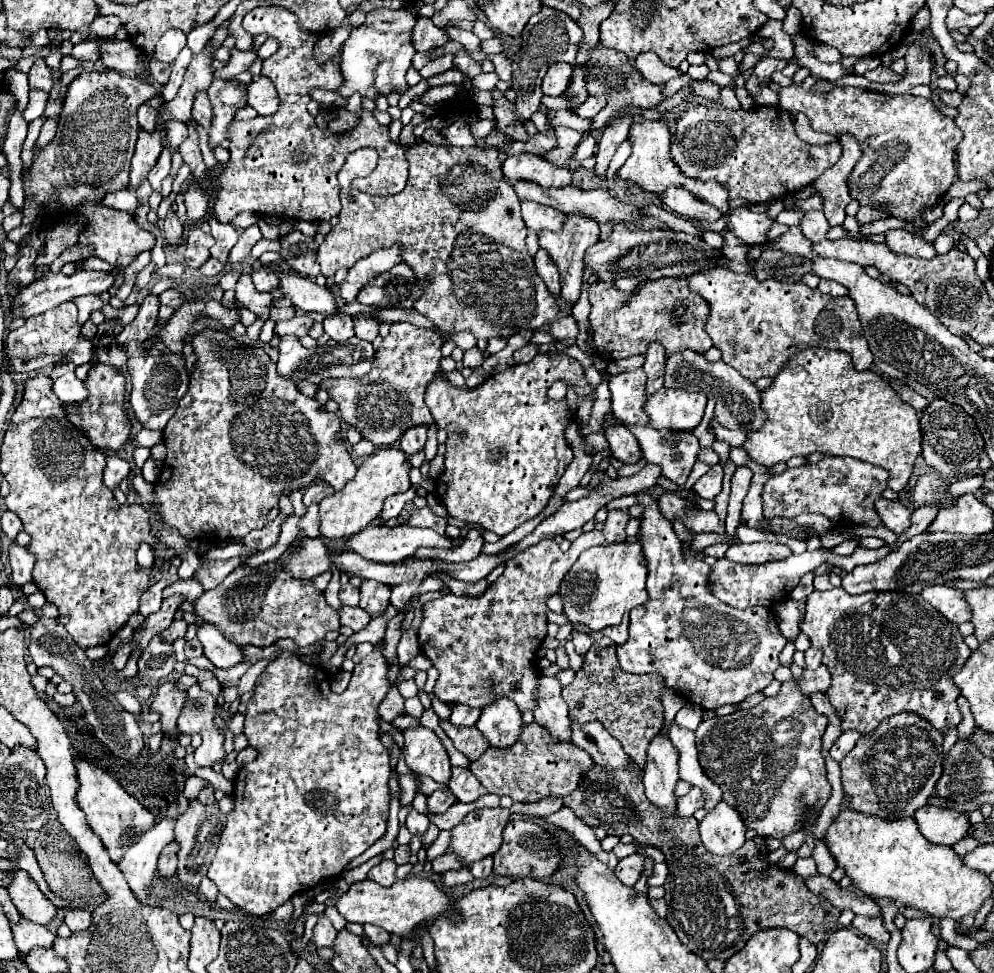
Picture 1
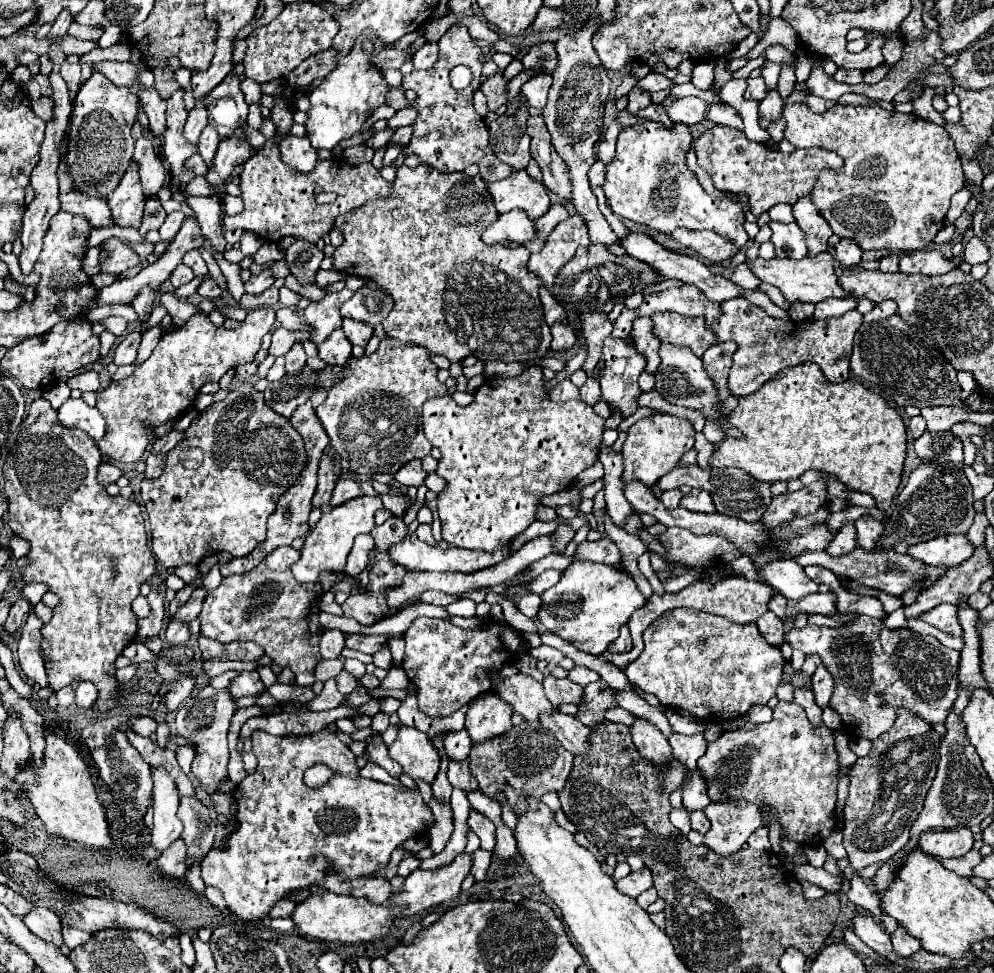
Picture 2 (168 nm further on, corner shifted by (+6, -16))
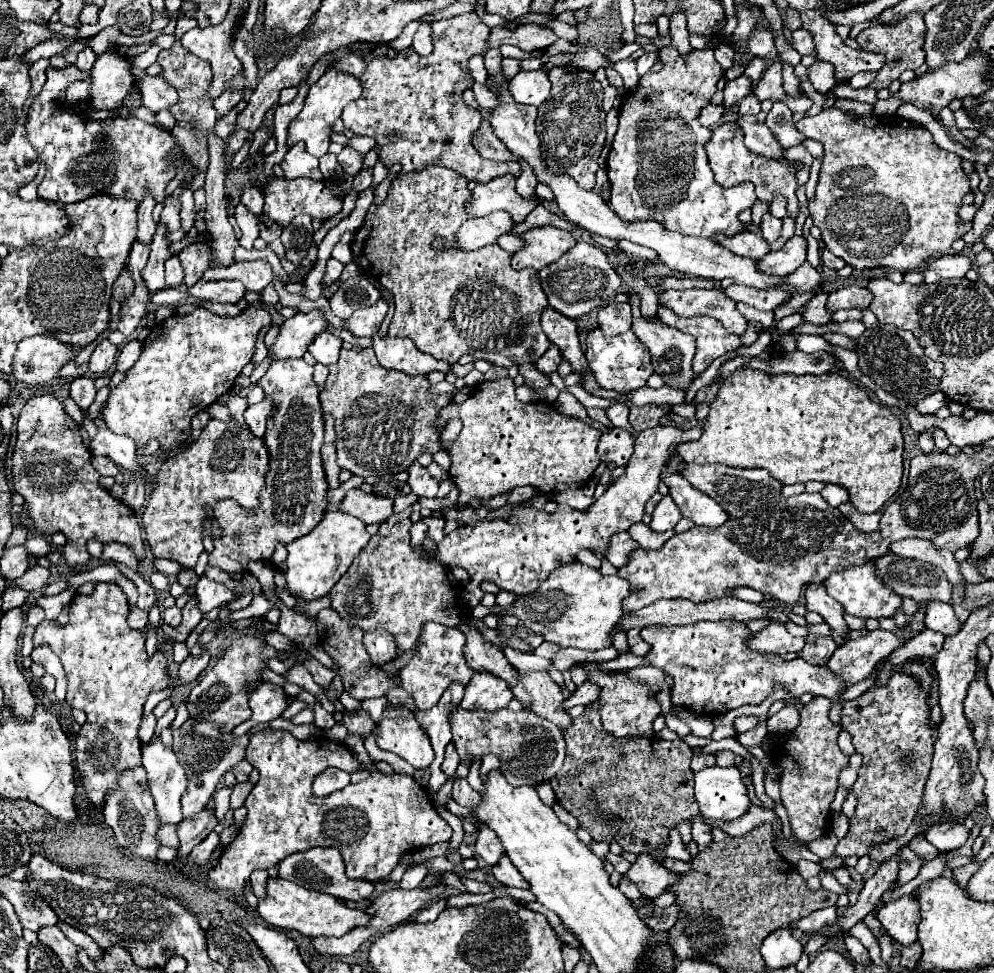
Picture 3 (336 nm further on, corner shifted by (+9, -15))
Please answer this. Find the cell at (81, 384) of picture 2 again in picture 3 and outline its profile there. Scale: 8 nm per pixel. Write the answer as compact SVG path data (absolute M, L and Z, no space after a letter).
M78 377L70 383L70 397L76 401L78 407L88 409L96 397L96 387L92 377Z

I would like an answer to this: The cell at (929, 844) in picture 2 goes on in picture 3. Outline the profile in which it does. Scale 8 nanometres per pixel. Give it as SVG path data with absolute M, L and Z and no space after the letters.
M934 825L926 831L926 841L938 851L954 851L966 843L970 837L964 825Z

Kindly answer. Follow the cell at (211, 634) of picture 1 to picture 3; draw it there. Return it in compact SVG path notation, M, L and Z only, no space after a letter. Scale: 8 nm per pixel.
M254 683L252 691L250 691L250 709L252 709L252 717L248 721L244 721L242 725L238 725L230 737L238 739L242 737L248 729L252 729L258 723L266 723L272 721L276 717L280 717L280 713L286 709L286 699L288 695L282 691L280 685L274 683Z

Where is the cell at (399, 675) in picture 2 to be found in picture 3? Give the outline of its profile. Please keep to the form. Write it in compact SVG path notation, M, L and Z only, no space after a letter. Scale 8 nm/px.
M408 509L390 515L390 519L380 525L378 533L372 535L368 545L350 565L348 573L332 587L332 609L338 611L344 621L360 627L362 631L384 629L392 633L398 645L398 655L394 661L398 661L406 649L414 647L422 623L434 621L458 627L468 635L466 659L470 667L474 667L474 671L486 671L504 679L510 689L516 687L518 671L506 661L502 649L488 643L474 627L462 623L462 615L468 615L468 607L464 603L464 585L454 579L452 571L446 571L446 567L438 567L436 563L426 563L426 559L422 559L422 555L410 547L410 525L412 521Z

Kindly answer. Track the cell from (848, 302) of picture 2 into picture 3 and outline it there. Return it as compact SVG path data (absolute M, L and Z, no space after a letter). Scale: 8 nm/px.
M848 285L844 289L838 289L838 291L832 291L828 295L828 301L826 301L826 309L828 311L838 311L838 309L864 309L870 305L870 293L864 289L864 287L858 287L858 285Z

